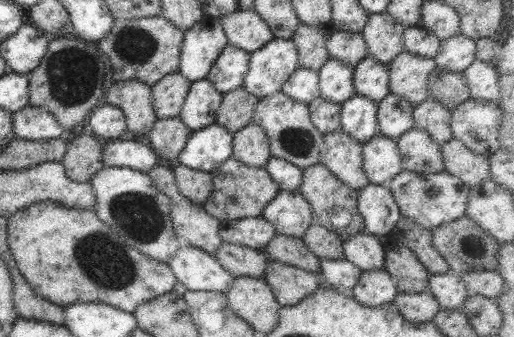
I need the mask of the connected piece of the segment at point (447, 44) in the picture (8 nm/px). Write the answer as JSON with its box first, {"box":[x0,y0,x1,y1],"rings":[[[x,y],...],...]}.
{"box":[433,34,474,73],"rings":[[[458,34],[441,40],[433,61],[438,69],[461,73],[474,59],[474,41]]]}

